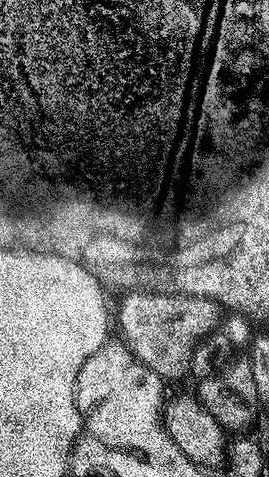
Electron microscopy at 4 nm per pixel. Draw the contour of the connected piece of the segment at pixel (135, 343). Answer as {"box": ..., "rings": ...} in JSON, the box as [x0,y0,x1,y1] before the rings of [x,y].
{"box":[119,290,221,378],"rings":[[[131,290],[119,304],[119,332],[132,352],[134,359],[153,370],[158,376],[170,378],[188,371],[191,356],[198,341],[216,327],[215,319],[221,313],[220,305],[204,296],[187,296],[184,292],[156,292],[154,290]]]}

